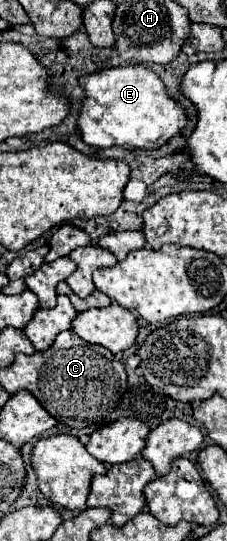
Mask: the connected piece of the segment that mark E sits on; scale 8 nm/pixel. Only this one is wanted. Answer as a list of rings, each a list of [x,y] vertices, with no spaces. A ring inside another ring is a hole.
[[[144,65],[102,69],[82,75],[78,83],[84,89],[80,109],[80,133],[84,143],[92,147],[102,149],[118,145],[130,149],[158,149],[186,125],[182,105],[166,95],[160,77]]]

